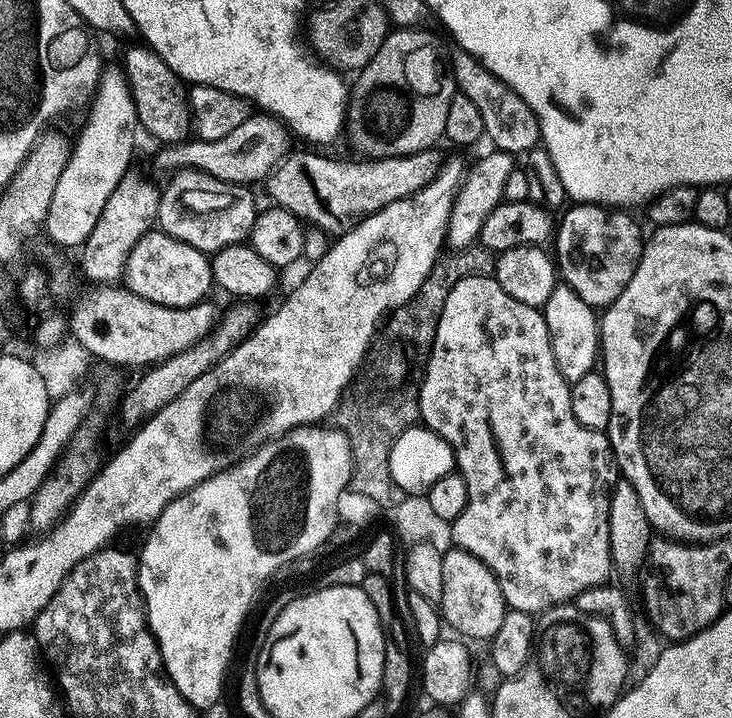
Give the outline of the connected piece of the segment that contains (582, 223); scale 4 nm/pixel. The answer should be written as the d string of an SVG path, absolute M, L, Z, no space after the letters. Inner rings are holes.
M577 203L564 217L559 217L554 232L554 260L563 283L571 286L586 302L597 310L613 304L626 290L634 270L638 270L640 256L644 253L645 237L640 228L624 210L609 210L599 204Z

